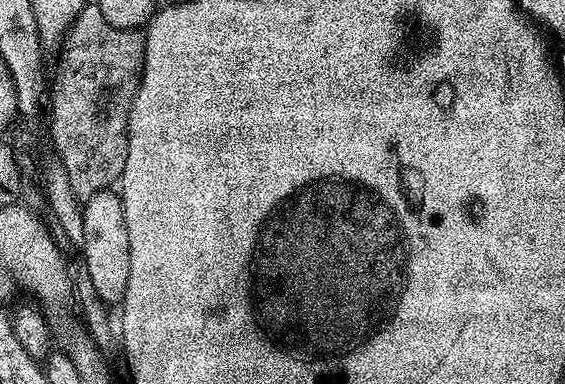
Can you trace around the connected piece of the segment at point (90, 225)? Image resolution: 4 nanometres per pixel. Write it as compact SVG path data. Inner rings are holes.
M114 189L102 190L97 196L90 198L82 207L84 220L84 242L82 265L89 272L89 280L93 280L93 288L97 288L97 296L108 304L122 303L129 288L129 228L125 228L123 215L123 199Z

